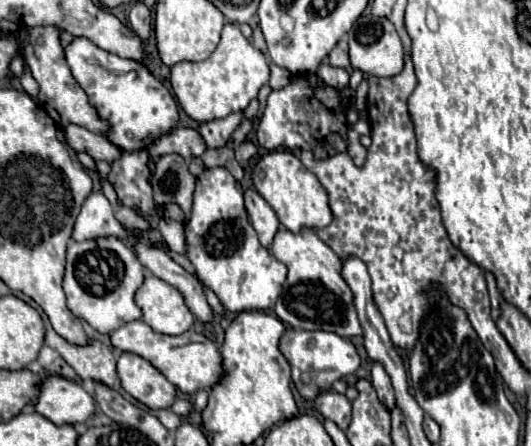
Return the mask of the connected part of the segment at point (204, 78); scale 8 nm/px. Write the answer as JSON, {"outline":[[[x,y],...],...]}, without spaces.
{"outline":[[[225,23],[217,49],[205,61],[183,61],[171,67],[171,85],[183,111],[199,121],[207,123],[223,119],[229,113],[247,109],[249,101],[257,97],[259,89],[269,81],[269,63],[263,51],[253,47],[235,23]]]}

